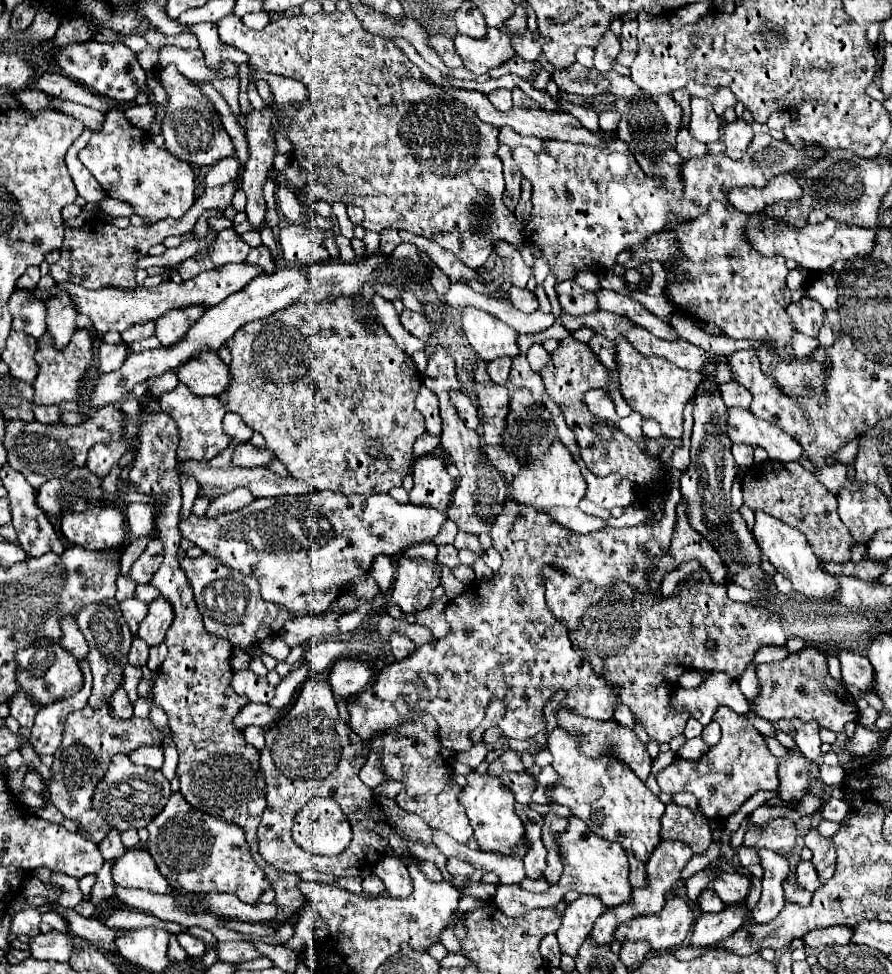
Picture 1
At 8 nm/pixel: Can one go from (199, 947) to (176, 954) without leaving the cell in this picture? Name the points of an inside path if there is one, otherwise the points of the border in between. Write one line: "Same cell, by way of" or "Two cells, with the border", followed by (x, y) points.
Two cells, with the border (175, 935), (176, 939), (179, 941), (179, 944), (181, 945), (181, 948), (183, 948), (183, 950), (187, 953), (189, 960)

